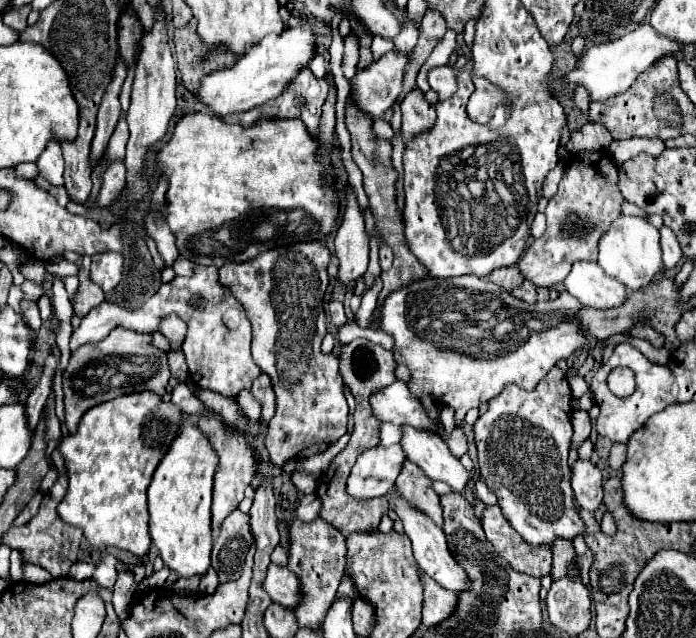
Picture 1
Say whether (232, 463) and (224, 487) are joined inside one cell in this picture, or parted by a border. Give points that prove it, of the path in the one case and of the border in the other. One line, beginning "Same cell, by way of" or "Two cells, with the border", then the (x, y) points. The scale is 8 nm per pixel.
Same cell, by way of (227, 475)

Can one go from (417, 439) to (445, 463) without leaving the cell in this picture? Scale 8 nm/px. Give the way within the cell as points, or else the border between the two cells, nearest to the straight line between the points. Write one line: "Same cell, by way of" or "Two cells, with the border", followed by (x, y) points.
Same cell, by way of (434, 450)

